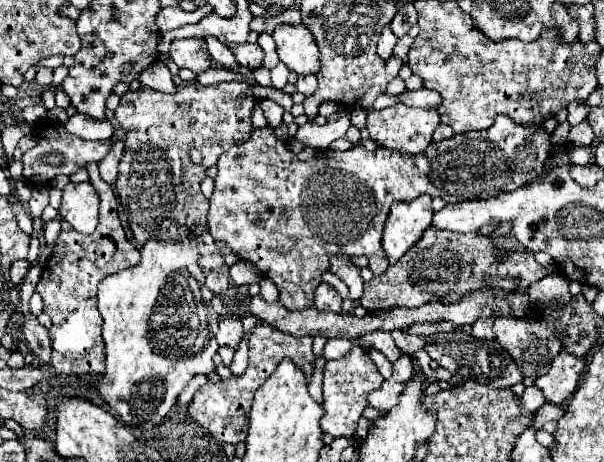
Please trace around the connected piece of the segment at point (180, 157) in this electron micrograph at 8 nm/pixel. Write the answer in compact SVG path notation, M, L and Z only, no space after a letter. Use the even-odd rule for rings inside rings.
M231 81L231 83L217 83L211 87L203 87L201 83L183 83L179 87L177 95L167 95L161 91L155 91L151 87L141 85L135 93L121 95L121 105L115 111L117 121L123 125L127 133L125 151L119 163L119 179L115 183L115 191L119 195L119 201L127 213L129 227L137 239L137 243L145 243L151 237L157 239L179 239L189 233L197 233L197 243L201 249L199 265L203 269L223 269L225 261L219 253L213 237L201 237L201 233L207 231L207 211L209 203L207 197L201 193L199 183L207 175L207 169L217 163L219 155L227 151L233 143L242 143L249 139L251 133L251 109L253 109L255 97L249 91L247 83ZM197 149L201 153L201 163L193 163L189 157L189 151Z

